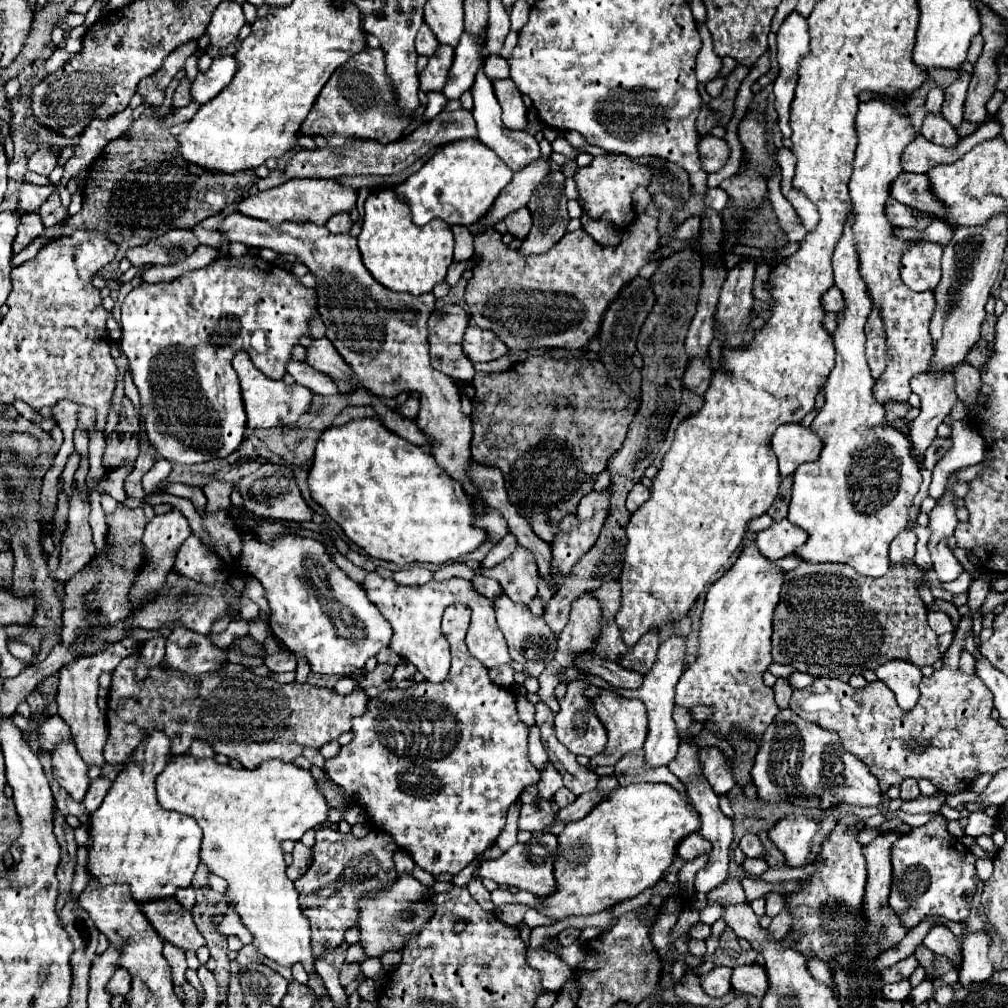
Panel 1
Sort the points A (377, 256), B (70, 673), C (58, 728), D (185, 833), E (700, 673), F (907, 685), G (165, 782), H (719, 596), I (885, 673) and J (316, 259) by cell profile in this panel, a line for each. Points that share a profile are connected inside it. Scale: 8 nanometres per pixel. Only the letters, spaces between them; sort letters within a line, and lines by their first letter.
A
B
C
D
E H
F I
G
J

